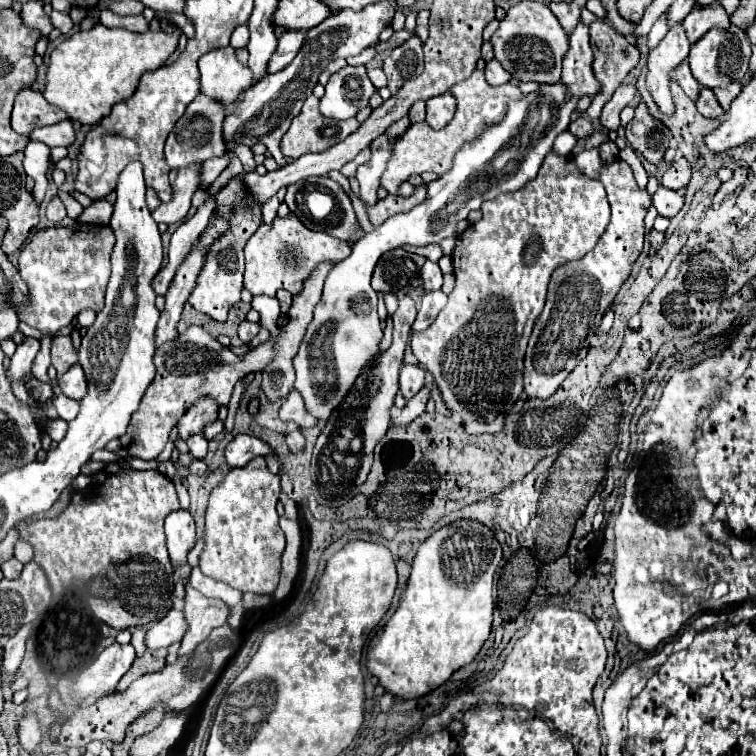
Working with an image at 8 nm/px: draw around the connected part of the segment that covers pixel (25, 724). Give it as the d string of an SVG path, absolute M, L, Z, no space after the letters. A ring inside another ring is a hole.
M33 714L25 716L21 720L21 728L19 728L19 742L25 746L25 750L33 752L35 746L37 746L37 742L39 742L39 738L41 738L41 734L39 734L39 722L37 722L37 718Z

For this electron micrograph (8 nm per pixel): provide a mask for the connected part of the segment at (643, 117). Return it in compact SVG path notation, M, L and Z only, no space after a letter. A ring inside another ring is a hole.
M645 102L635 108L635 118L627 124L627 140L645 160L659 164L671 142L669 128L649 114Z

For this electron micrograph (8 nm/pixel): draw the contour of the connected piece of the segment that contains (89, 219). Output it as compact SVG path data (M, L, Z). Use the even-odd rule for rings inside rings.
M101 199L93 202L89 207L85 208L78 217L80 223L92 225L108 225L113 213L113 205L107 200Z

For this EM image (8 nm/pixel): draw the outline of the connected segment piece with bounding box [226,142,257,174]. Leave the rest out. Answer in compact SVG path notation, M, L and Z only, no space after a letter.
M227 142L226 147L235 152L240 159L244 167L243 174L255 171L257 164L249 147L245 147L243 144L237 144L237 142Z

